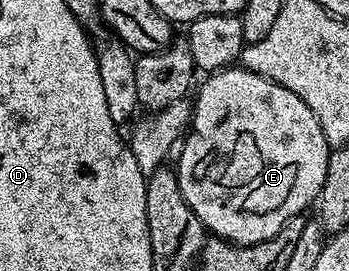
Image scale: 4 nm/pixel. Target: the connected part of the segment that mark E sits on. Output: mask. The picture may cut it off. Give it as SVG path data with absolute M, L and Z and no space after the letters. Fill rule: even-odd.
M229 68L218 70L207 75L208 78L199 86L194 94L194 105L192 107L192 121L186 131L180 150L180 163L174 166L176 179L182 188L182 196L186 204L198 216L198 220L204 226L209 235L222 238L226 242L233 242L236 246L253 246L259 242L270 240L277 232L282 229L291 218L299 218L305 212L308 205L310 207L320 196L320 189L326 180L327 158L330 151L326 136L322 132L322 124L318 124L318 116L306 108L306 100L298 100L290 88L282 88L274 84L268 78L258 76L254 72L243 68Z

